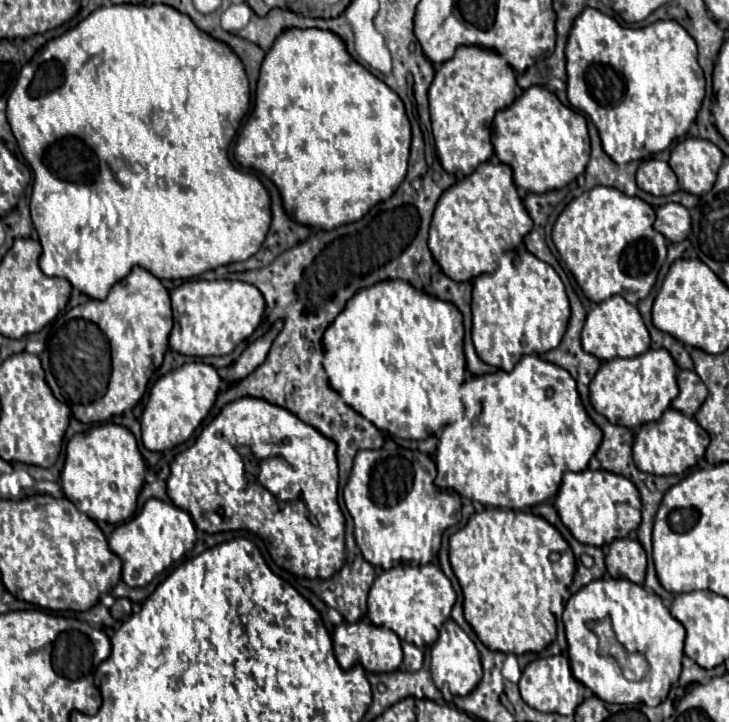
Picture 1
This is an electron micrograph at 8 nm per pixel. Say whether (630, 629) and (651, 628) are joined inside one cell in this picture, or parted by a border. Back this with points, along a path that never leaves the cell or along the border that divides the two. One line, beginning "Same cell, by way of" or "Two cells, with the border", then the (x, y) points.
Same cell, by way of (641, 630)

